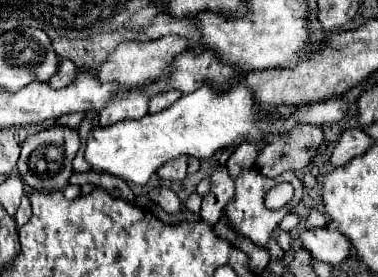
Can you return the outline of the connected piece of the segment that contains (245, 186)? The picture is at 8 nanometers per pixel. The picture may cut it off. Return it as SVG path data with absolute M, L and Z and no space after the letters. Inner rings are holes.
M245 167L245 169L235 177L235 197L225 205L223 215L225 215L225 219L231 223L231 227L233 227L235 233L239 233L241 237L251 239L251 243L263 247L263 245L271 239L271 235L275 233L275 229L279 227L281 219L283 219L291 209L297 207L297 203L301 201L301 197L303 197L303 183L301 183L301 179L295 175L295 171L283 173L283 175L275 177L275 179L267 179L265 175L259 175L259 169L257 169L257 167ZM283 181L287 181L287 183L291 183L291 185L295 187L295 197L293 197L285 207L281 207L281 209L277 209L277 211L271 211L271 209L265 207L263 199L265 199L267 191L269 191L271 187L275 187L275 185L279 185L279 183L283 183Z

